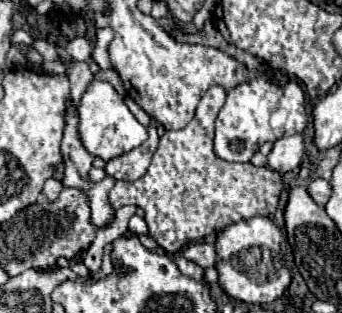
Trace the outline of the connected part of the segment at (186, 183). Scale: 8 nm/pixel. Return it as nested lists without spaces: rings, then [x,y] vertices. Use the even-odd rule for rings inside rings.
[[[210,86],[196,108],[192,122],[182,130],[168,130],[160,138],[146,174],[134,182],[116,182],[110,190],[110,204],[114,210],[124,204],[144,208],[149,235],[166,248],[166,252],[176,252],[190,242],[222,232],[244,218],[272,216],[278,208],[284,190],[280,172],[270,170],[268,166],[258,168],[250,162],[224,162],[212,154],[212,122],[216,120],[224,98],[226,92],[222,86]]]

